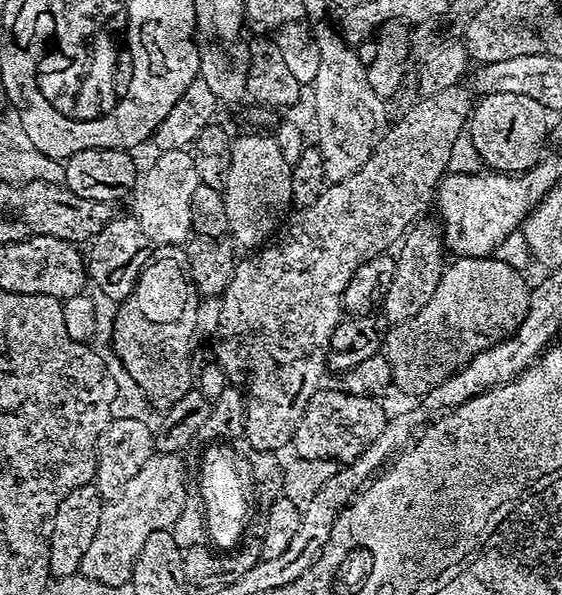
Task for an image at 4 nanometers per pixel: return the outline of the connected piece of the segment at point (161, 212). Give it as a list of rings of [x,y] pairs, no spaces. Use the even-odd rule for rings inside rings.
[[[187,149],[178,151],[159,151],[155,155],[152,167],[142,174],[142,190],[140,211],[138,217],[142,228],[146,231],[149,243],[157,247],[183,247],[188,239],[193,237],[192,201],[194,188],[202,185],[198,176],[198,168],[194,164],[191,153]]]

